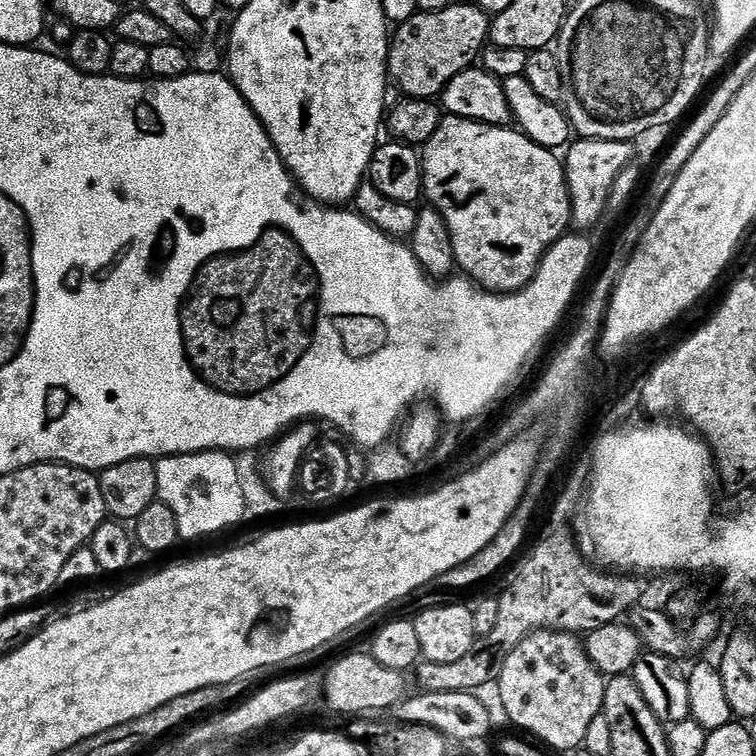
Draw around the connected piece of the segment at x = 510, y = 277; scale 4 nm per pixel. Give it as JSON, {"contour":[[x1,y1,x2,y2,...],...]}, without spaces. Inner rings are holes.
{"contour":[[445,115,438,130,423,141,422,167,423,199,446,218,454,244,456,268,472,283,489,292,499,294,525,288,536,276,536,269,548,249,572,224,572,199,561,157,553,149,538,146,515,127,479,124]]}

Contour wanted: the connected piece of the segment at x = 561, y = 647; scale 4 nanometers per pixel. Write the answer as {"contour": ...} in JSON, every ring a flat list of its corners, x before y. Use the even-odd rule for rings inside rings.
{"contour":[[541,630,532,632,506,658,502,666,502,674,498,681,500,688,500,704,504,712,520,728,529,732,529,737,537,736,541,745,549,744,564,754,581,747,586,738,586,730,596,716,601,715,604,707,605,677,600,675,590,662,588,651,584,648,584,640,571,632,554,632]]}

